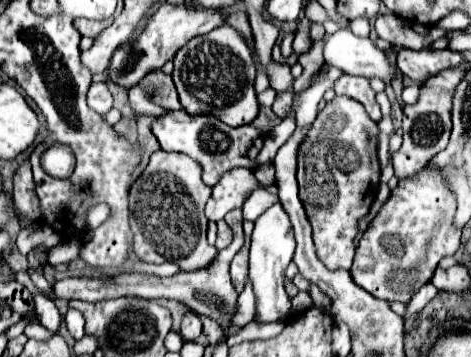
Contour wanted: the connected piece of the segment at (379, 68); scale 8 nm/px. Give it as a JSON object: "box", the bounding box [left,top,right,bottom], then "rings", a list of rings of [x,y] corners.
{"box":[325,28,397,84],"rings":[[[341,28],[325,38],[325,62],[351,76],[379,78],[385,84],[397,80],[397,68],[391,64],[387,52],[377,48],[371,38],[355,36],[349,28]]]}

